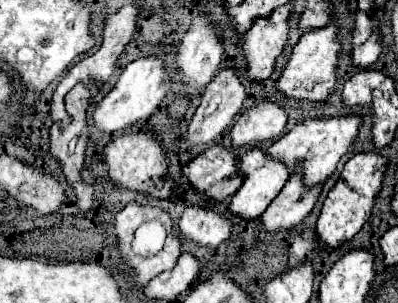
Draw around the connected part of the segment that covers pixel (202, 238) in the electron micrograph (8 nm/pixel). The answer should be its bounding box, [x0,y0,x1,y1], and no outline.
[178,206,232,248]

